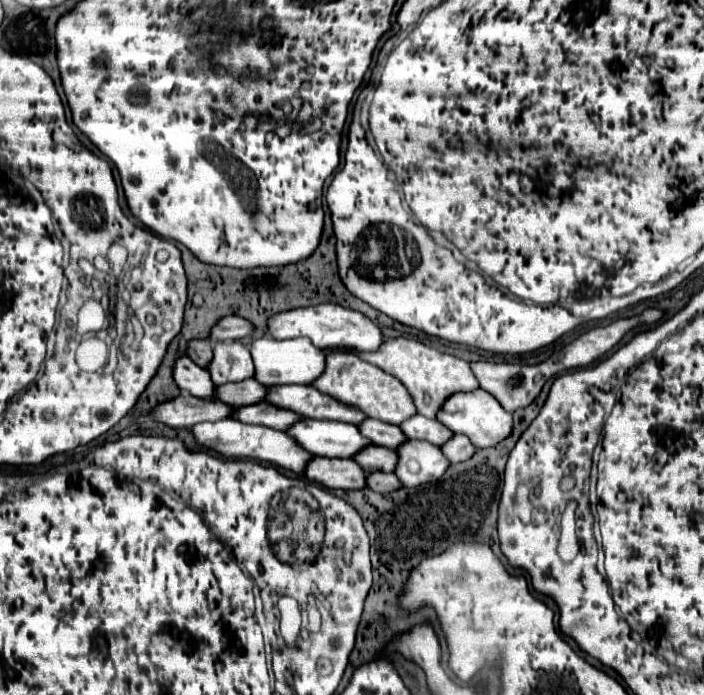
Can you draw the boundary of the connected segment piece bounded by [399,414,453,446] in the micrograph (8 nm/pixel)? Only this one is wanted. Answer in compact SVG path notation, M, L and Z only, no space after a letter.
M411 416L405 422L399 424L401 432L405 434L405 438L417 438L417 440L427 440L431 444L441 446L443 442L447 442L447 438L453 436L451 430L447 430L443 424L439 424L437 420L429 420L425 416Z

